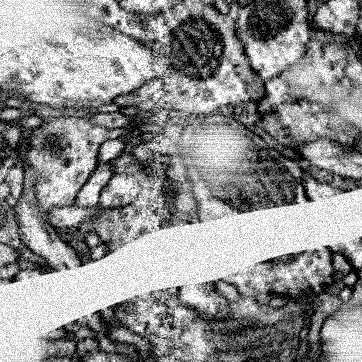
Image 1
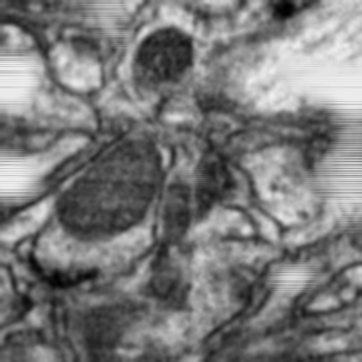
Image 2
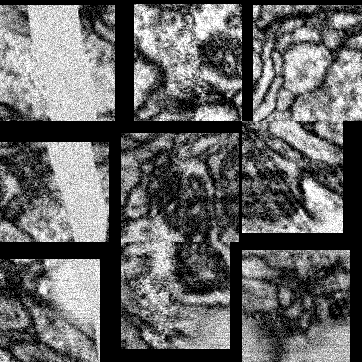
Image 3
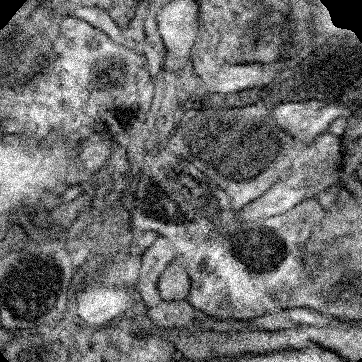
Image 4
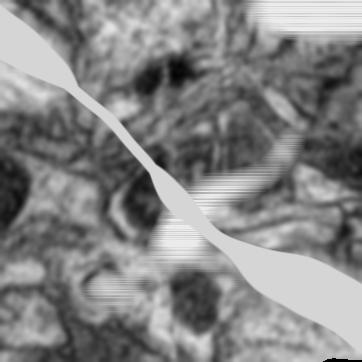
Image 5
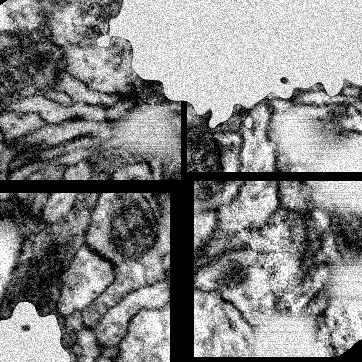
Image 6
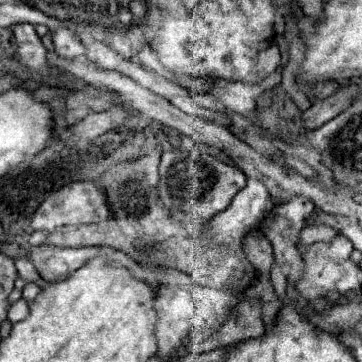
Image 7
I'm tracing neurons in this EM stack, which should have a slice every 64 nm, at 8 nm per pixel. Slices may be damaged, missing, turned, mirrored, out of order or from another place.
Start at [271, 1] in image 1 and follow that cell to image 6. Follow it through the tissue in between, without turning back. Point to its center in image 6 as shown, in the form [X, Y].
[13, 126]

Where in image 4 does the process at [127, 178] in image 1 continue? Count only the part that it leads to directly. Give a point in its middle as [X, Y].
[154, 261]

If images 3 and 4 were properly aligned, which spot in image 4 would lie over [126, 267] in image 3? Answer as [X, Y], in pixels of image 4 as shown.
[207, 291]

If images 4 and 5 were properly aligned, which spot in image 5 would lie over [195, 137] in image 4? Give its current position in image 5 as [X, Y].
[238, 122]

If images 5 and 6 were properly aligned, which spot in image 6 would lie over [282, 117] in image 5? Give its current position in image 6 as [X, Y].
[66, 213]

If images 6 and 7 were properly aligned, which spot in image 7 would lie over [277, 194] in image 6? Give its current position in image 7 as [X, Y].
[242, 241]

